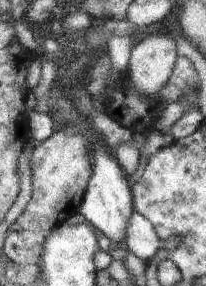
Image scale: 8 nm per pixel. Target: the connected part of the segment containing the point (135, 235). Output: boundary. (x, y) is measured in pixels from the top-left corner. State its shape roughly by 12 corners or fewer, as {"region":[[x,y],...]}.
{"region":[[134,211],[123,247],[148,262],[159,248],[154,227]]}

